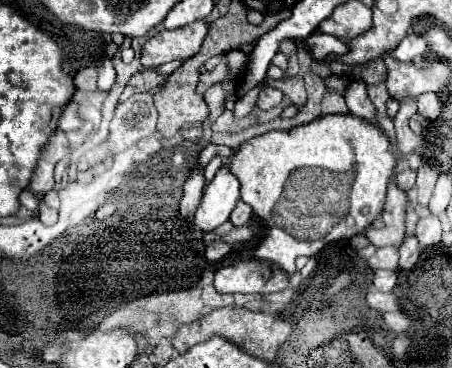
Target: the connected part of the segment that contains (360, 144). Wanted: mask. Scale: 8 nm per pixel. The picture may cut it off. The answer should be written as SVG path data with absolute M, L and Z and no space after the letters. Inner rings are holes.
M327 115L327 117L321 117L321 119L315 119L315 121L311 121L311 123L307 123L307 125L299 125L299 127L293 127L293 129L289 129L289 131L269 131L269 133L263 133L263 135L257 135L257 137L253 137L253 139L249 139L249 141L245 141L231 157L229 157L229 161L225 163L225 167L239 179L239 183L241 183L241 201L245 201L247 205L251 205L253 207L253 211L255 211L255 215L261 219L261 223L263 223L263 227L265 227L265 237L263 237L263 241L259 243L259 247L253 251L253 257L255 259L259 259L259 261L267 261L267 263L273 263L273 265L277 265L279 269L283 269L289 277L293 277L293 273L295 273L295 259L299 257L299 255L307 255L307 257L311 257L311 255L317 255L327 243L331 243L331 241L339 241L339 239L351 239L353 235L361 235L361 233L365 233L367 231L367 227L381 215L381 211L383 211L383 205L385 205L385 191L387 191L387 181L389 181L389 175L393 173L393 167L397 165L397 157L395 157L395 153L393 153L393 149L391 149L391 141L387 139L387 135L381 131L381 129L377 129L377 127L373 127L373 125L367 125L367 123L359 123L359 119L357 117L351 117L351 115ZM347 215L351 215L353 219L355 219L355 229L345 229L345 217Z

